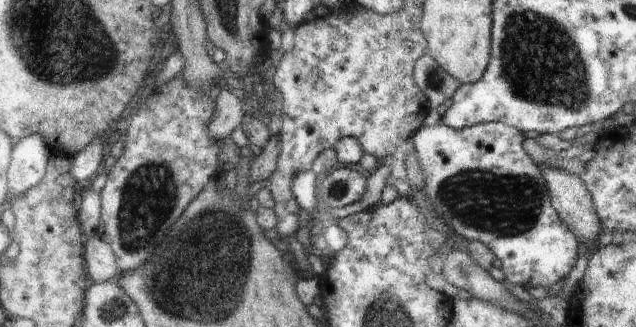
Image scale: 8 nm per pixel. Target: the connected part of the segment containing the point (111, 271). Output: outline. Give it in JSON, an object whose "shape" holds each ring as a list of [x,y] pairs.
{"shape":[[[98,236],[88,239],[86,260],[88,274],[94,283],[116,279],[120,272],[112,247]]]}

